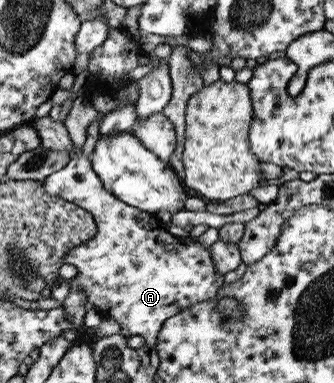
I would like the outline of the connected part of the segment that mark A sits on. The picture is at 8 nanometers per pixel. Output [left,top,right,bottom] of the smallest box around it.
[42,156,224,346]

